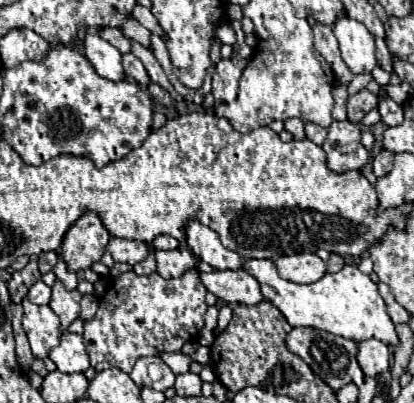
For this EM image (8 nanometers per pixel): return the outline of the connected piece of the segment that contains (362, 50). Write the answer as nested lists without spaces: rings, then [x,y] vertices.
[[[342,17],[334,23],[334,35],[340,43],[344,63],[354,75],[370,73],[376,67],[374,37],[362,23],[350,17]]]

